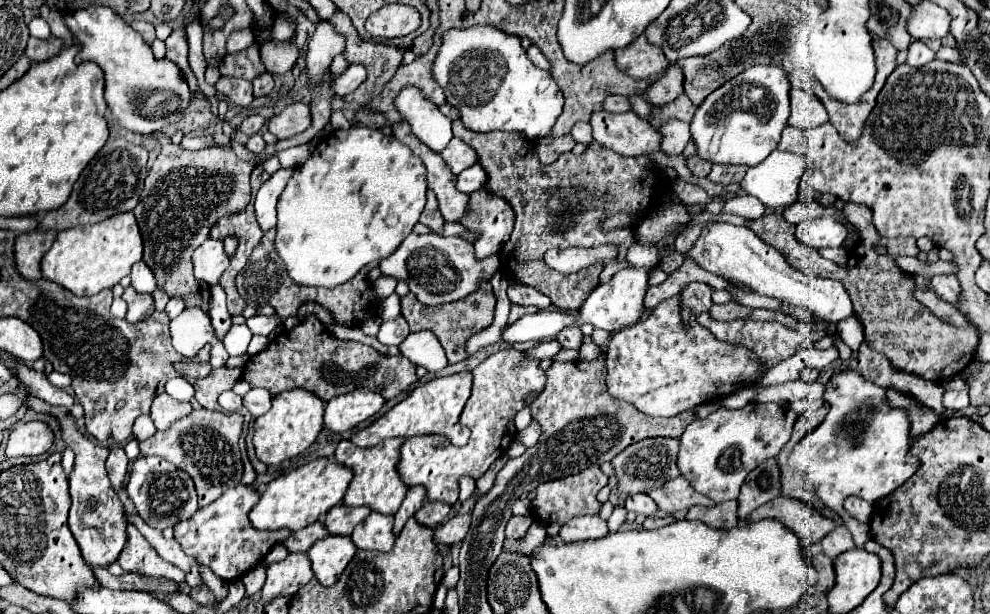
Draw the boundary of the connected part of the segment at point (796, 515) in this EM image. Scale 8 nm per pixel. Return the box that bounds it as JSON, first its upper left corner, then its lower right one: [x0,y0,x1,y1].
[751,496,837,548]

